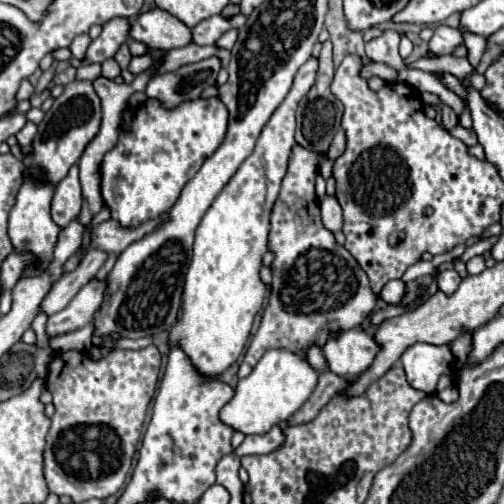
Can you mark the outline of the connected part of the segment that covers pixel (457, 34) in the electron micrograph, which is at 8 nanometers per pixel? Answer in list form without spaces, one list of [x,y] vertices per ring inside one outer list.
[[[439,25],[429,41],[429,49],[435,53],[435,55],[449,55],[453,53],[453,49],[457,45],[463,43],[463,37],[461,37],[461,31],[459,29],[451,29],[451,27],[445,27],[445,25]]]

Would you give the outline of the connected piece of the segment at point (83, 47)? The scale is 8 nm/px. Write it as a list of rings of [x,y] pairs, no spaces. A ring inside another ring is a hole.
[[[87,33],[77,35],[77,37],[71,41],[71,45],[69,45],[71,55],[73,55],[75,59],[83,61],[83,59],[85,59],[85,53],[87,53],[87,45],[89,45],[89,43],[91,43],[91,37],[89,37]]]

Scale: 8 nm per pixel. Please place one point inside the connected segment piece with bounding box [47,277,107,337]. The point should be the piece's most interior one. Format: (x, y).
(82, 309)

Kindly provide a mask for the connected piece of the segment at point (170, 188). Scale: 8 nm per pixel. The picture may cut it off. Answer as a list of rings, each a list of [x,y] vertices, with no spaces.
[[[145,99],[133,119],[119,129],[119,141],[101,161],[101,195],[111,209],[111,217],[123,227],[137,227],[149,219],[165,215],[179,199],[183,185],[195,177],[199,165],[219,145],[227,133],[227,107],[217,99],[195,99],[177,107],[163,107],[161,101]]]

